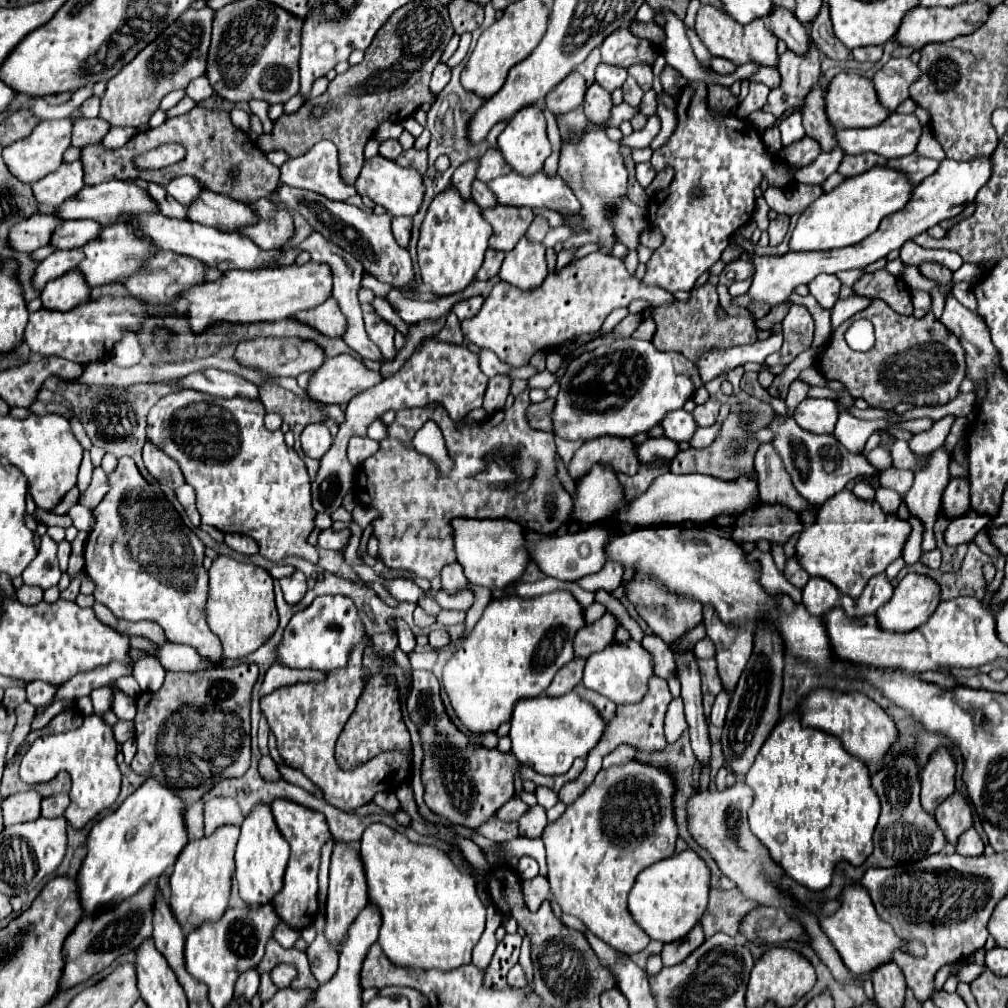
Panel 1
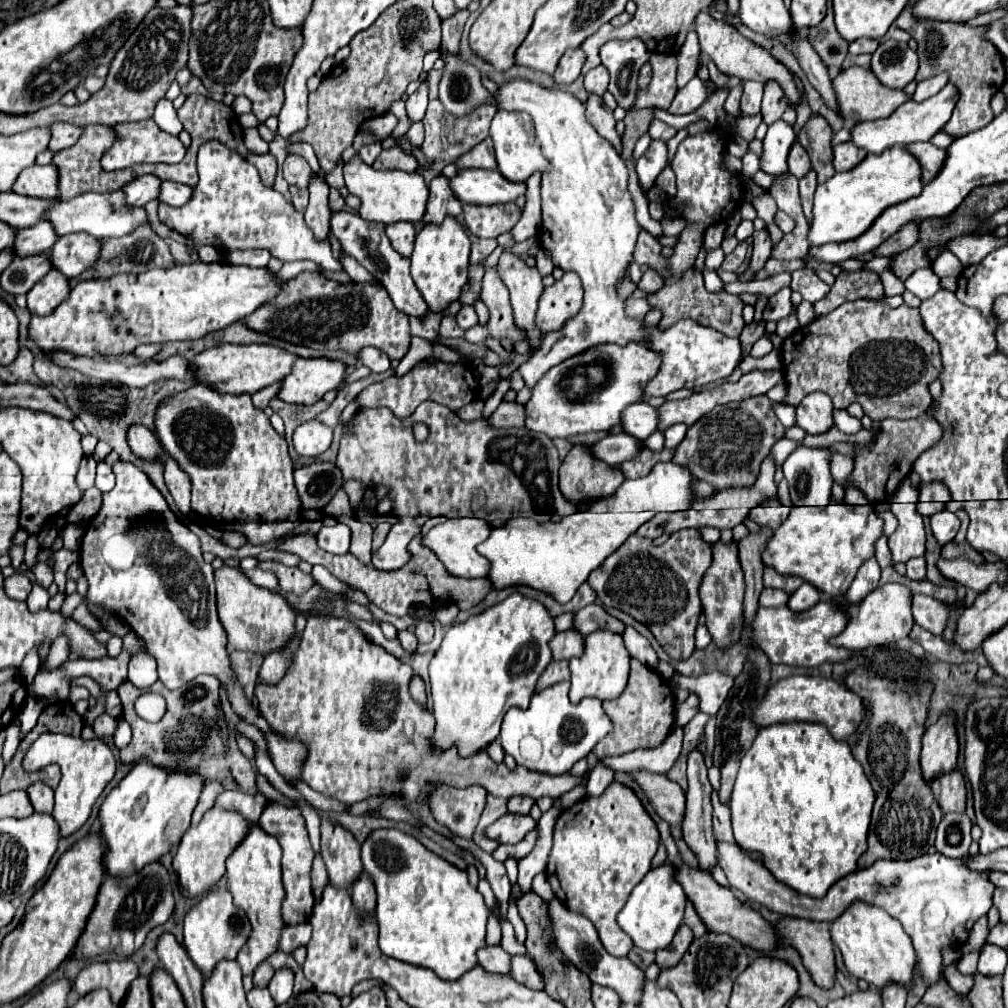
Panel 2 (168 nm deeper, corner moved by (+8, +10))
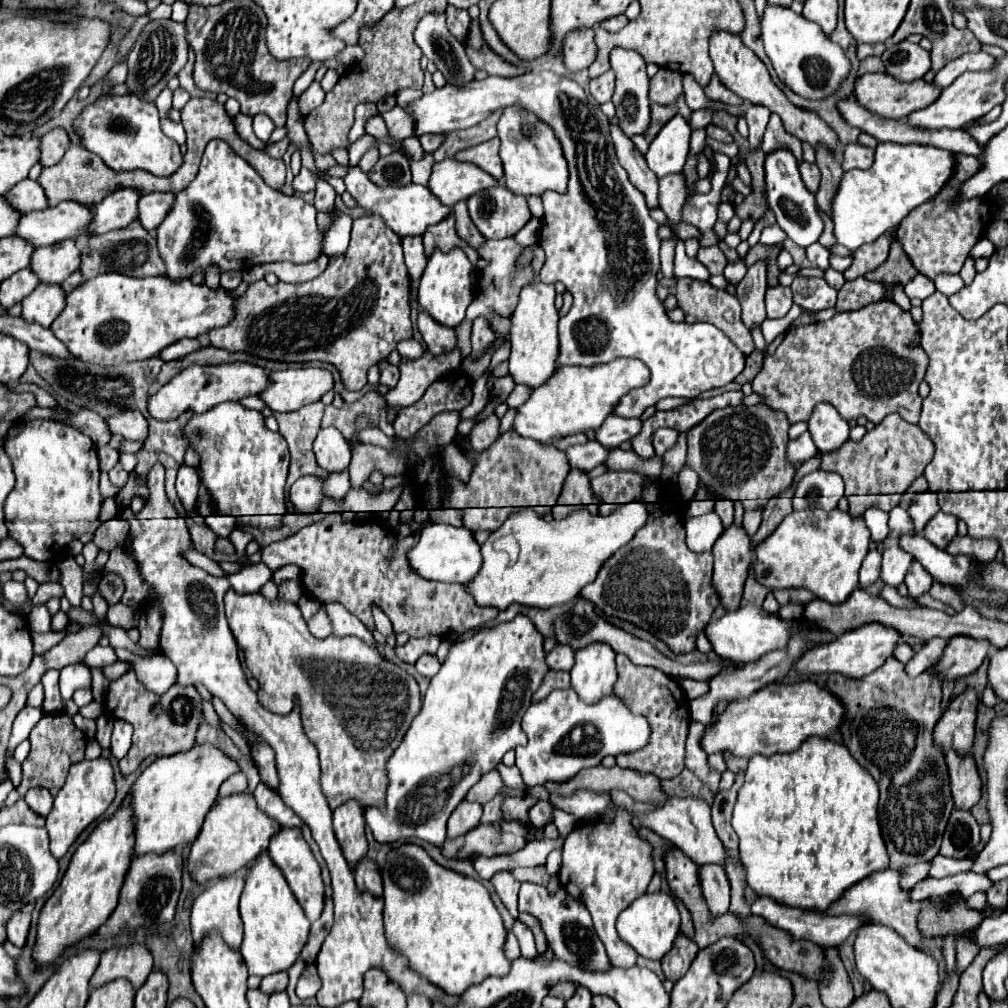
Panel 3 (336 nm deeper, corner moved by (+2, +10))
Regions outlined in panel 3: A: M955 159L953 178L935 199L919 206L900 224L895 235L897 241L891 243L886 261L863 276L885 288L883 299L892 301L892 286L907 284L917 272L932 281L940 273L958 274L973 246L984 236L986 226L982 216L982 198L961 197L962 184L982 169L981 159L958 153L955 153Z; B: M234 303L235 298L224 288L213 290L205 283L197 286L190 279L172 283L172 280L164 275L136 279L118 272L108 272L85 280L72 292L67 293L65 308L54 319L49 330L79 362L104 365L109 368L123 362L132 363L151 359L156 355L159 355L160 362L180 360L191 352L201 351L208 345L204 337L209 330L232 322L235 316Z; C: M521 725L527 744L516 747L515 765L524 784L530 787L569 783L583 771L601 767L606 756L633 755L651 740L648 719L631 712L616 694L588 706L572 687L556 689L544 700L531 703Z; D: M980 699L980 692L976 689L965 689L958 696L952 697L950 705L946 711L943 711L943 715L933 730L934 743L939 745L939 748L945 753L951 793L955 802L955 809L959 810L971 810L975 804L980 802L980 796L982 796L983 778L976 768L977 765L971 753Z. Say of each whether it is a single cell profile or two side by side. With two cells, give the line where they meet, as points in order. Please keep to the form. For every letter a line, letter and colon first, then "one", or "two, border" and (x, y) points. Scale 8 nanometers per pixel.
A: two, border (897, 241), (907, 256), (917, 271)
B: two, border (203, 338), (184, 337), (170, 343), (158, 354)
C: one
D: two, border (945, 753), (949, 749), (953, 749), (962, 755), (970, 753)

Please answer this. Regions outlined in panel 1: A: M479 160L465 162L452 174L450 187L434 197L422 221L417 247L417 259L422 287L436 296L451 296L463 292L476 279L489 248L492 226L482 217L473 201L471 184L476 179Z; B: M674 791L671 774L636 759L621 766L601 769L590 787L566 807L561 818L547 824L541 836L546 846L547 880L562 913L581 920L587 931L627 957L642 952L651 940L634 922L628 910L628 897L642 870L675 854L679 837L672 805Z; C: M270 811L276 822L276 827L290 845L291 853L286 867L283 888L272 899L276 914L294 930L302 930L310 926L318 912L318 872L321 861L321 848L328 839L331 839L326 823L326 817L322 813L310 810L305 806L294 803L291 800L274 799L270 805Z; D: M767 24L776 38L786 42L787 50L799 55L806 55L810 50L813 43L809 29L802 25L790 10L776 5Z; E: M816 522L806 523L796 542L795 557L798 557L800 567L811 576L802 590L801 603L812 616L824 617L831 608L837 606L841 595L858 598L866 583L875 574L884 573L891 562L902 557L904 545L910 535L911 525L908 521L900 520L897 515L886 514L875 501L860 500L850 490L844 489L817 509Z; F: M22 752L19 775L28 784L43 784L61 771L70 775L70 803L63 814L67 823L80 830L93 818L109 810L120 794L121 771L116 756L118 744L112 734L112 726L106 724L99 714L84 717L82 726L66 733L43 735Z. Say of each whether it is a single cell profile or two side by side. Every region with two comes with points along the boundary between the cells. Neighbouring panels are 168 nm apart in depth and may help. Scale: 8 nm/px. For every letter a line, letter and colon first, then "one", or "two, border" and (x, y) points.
A: two, border (450, 187), (463, 198), (472, 201)
B: one
C: one
D: one
E: two, border (811, 577), (823, 577), (840, 595)
F: one

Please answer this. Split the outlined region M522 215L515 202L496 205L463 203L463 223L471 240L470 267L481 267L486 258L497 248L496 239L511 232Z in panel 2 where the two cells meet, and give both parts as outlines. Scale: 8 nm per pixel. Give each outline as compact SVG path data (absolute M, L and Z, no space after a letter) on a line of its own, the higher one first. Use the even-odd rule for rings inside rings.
M515 202L496 205L475 205L463 203L463 223L467 231L480 239L497 239L501 234L511 232L522 215L522 209Z
M469 233L469 237L471 240L469 265L472 268L481 267L486 261L486 258L499 246L498 242L496 239L480 239L477 238L477 236L473 236L471 233Z

